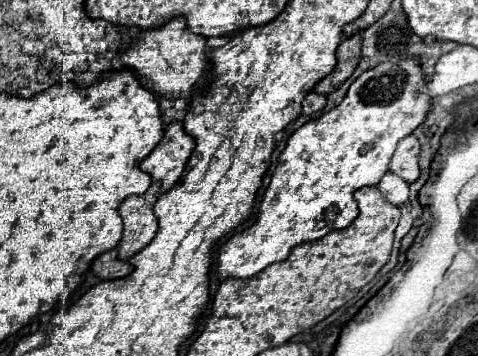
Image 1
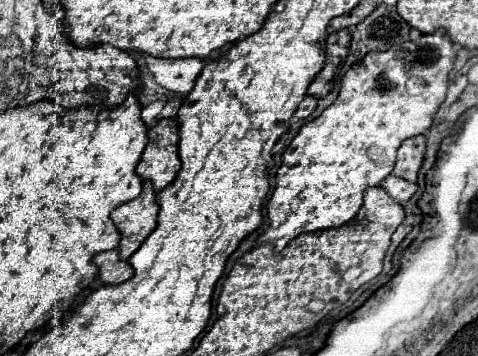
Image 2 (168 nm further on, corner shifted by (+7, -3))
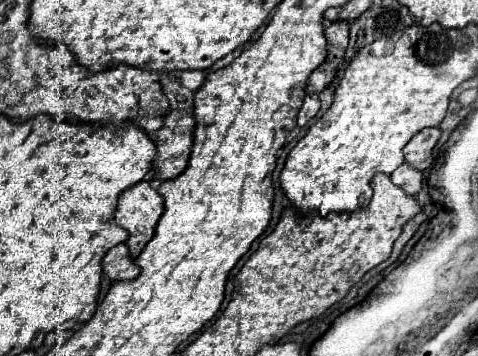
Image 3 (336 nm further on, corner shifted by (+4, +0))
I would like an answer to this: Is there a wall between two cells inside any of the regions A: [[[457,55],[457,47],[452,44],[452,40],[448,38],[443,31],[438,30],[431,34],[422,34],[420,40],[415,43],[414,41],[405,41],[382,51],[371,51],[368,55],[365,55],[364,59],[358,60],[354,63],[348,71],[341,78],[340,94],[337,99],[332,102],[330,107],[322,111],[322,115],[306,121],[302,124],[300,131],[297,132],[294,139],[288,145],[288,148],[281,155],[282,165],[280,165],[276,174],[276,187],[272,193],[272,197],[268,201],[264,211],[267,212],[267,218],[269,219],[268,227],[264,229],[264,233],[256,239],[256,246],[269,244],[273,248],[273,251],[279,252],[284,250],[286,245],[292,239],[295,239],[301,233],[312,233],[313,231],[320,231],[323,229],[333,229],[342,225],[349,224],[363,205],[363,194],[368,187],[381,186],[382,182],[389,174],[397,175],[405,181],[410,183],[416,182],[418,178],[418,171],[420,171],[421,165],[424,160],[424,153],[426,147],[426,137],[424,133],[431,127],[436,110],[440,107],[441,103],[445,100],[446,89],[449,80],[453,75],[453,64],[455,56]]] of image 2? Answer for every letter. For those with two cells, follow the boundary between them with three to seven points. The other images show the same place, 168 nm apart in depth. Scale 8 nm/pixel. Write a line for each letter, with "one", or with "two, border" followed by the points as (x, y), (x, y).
A: two, border (422, 134), (408, 137), (398, 147), (391, 173)

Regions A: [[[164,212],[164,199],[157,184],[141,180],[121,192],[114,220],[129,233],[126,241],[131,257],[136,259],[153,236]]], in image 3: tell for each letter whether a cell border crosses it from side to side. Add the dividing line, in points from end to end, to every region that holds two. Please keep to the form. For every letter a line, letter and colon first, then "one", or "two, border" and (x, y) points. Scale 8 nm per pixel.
A: one

